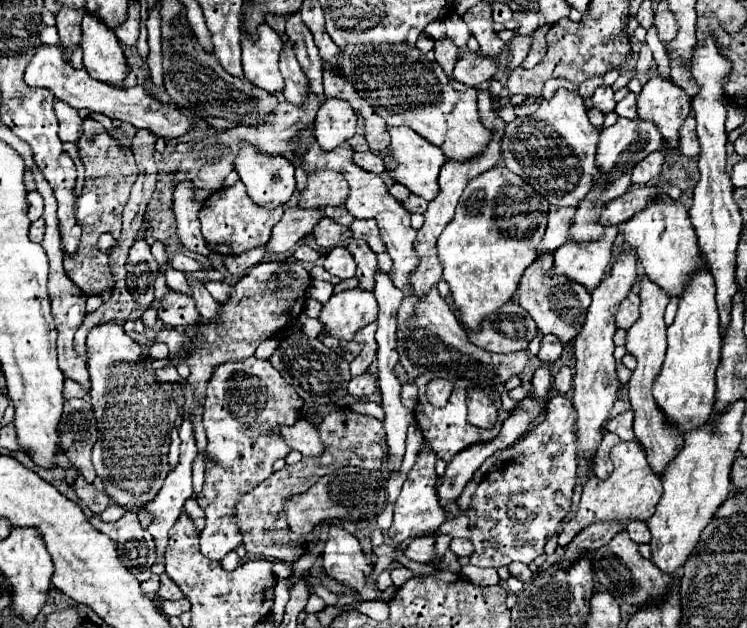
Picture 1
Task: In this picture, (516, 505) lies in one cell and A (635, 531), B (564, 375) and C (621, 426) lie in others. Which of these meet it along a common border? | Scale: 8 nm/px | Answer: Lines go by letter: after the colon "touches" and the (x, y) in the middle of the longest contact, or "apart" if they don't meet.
A: apart
B: touches (560, 394)
C: apart

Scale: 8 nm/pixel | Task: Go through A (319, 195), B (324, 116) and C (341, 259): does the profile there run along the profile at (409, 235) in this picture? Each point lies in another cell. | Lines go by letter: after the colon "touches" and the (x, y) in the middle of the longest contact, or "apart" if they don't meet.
A: touches (343, 178)
B: touches (322, 147)
C: apart

